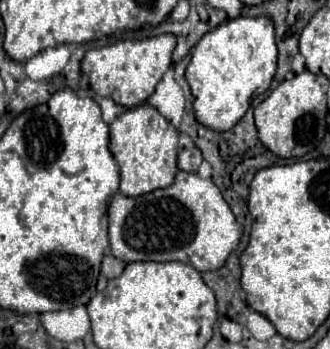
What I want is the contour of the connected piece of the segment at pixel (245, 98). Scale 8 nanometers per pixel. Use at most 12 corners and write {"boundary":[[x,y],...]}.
{"boundary":[[236,17],[192,49],[196,121],[230,131],[276,73],[268,17]]}

